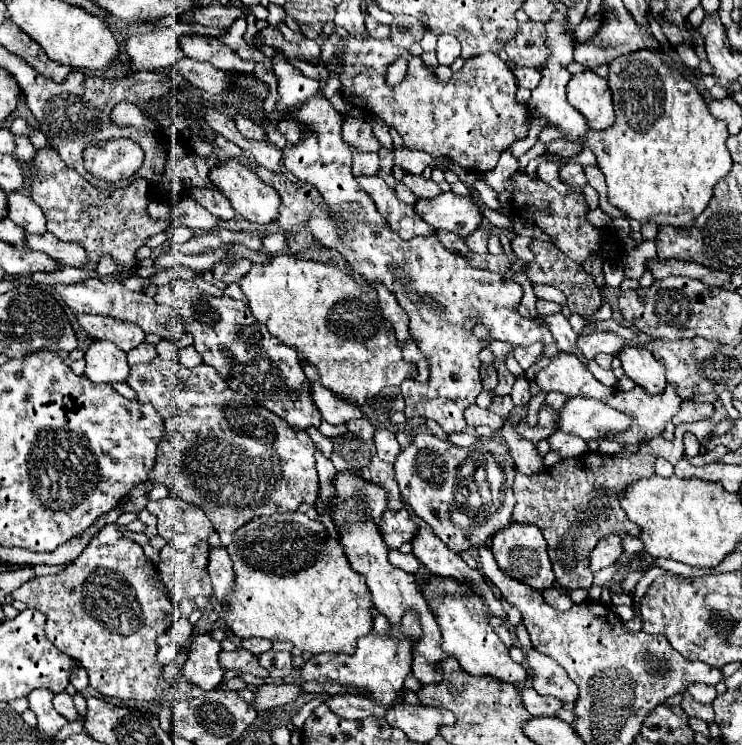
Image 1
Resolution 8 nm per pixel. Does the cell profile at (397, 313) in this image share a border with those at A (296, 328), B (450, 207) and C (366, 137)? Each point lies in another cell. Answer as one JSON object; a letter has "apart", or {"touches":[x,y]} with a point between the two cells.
{"A":{"touches":[385,318]},"B":"apart","C":"apart"}

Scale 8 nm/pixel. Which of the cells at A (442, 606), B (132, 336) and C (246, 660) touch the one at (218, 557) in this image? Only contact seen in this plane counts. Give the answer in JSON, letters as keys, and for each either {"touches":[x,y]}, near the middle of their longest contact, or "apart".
{"A":"apart","B":"apart","C":"apart"}

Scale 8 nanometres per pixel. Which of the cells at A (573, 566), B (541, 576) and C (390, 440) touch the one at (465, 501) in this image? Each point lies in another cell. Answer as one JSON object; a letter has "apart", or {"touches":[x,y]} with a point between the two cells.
{"A":{"touches":[515,499]},"B":{"touches":[500,531]},"C":{"touches":[397,455]}}

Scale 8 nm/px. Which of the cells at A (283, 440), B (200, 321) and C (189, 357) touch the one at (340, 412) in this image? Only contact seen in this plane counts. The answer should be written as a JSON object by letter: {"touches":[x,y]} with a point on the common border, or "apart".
{"A":"apart","B":{"touches":[315,404]},"C":"apart"}

